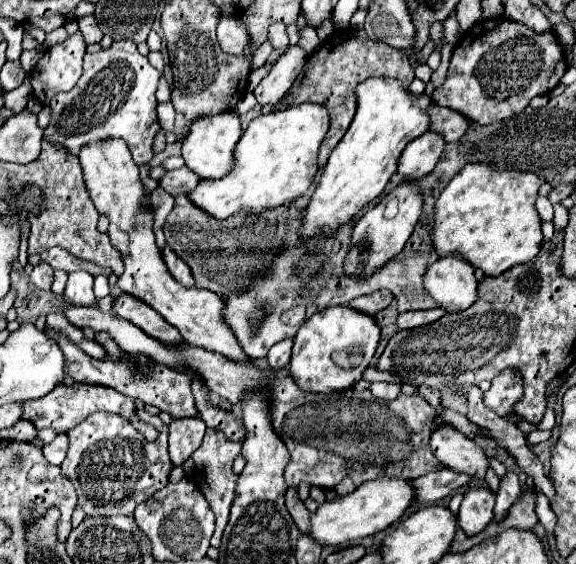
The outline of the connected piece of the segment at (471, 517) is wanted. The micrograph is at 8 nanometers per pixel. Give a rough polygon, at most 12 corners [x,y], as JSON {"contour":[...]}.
{"contour":[[471,487],[461,501],[457,521],[475,535],[493,519],[495,493]]}

